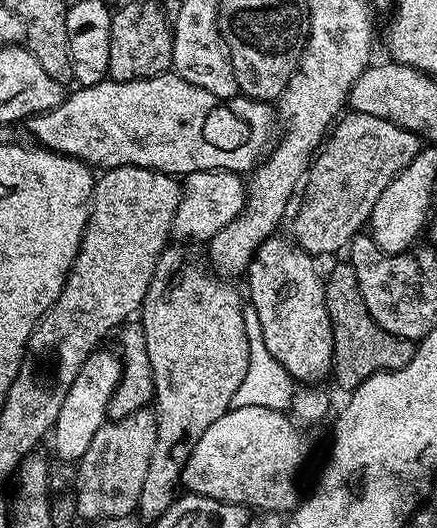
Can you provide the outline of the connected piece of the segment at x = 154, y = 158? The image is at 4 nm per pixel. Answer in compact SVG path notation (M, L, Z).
M167 73L155 79L127 83L107 81L91 87L78 87L71 95L69 92L56 109L31 115L28 126L45 150L80 159L94 169L147 167L175 177L185 177L197 171L250 173L267 154L270 130L276 127L276 115L269 102L247 98L241 102L242 119L230 105L210 107L212 96L207 91L184 81L177 73Z

